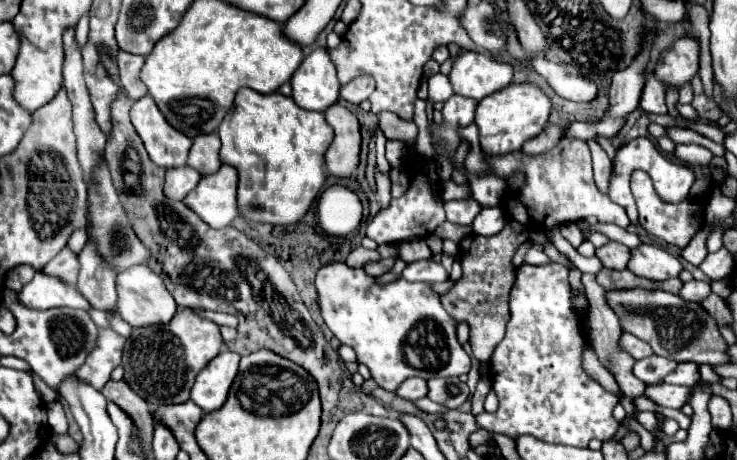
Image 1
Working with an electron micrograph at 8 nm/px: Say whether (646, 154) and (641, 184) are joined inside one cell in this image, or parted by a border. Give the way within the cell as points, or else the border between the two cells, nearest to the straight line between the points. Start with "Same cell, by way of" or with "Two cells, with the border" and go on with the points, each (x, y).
Two cells, with the border (637, 212), (631, 187), (629, 187), (630, 176), (635, 171), (641, 170), (648, 174), (652, 179), (656, 194), (664, 200)

